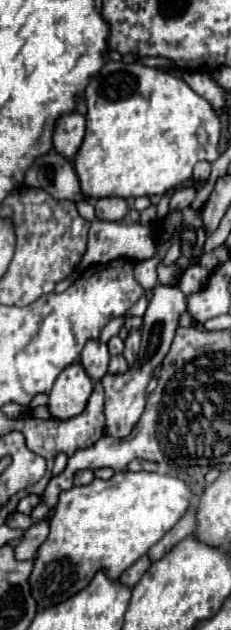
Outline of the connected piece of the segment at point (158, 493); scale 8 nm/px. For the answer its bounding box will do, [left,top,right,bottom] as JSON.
[29,471,191,611]

